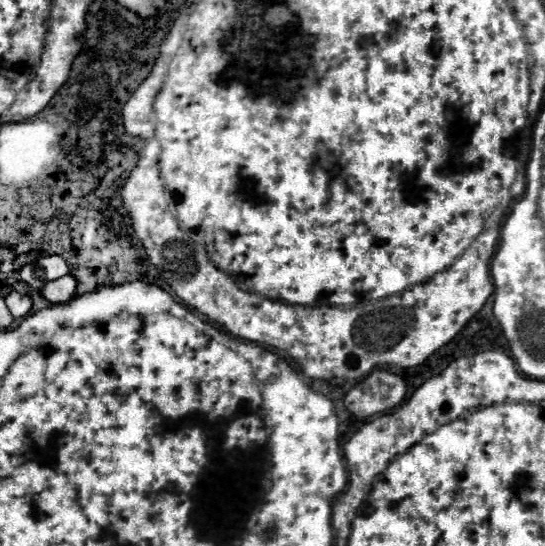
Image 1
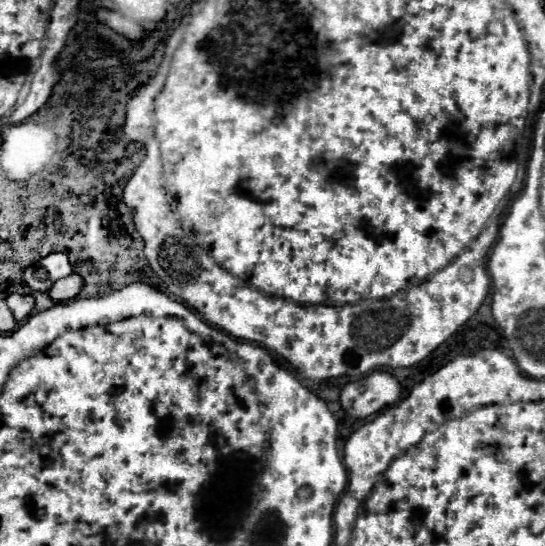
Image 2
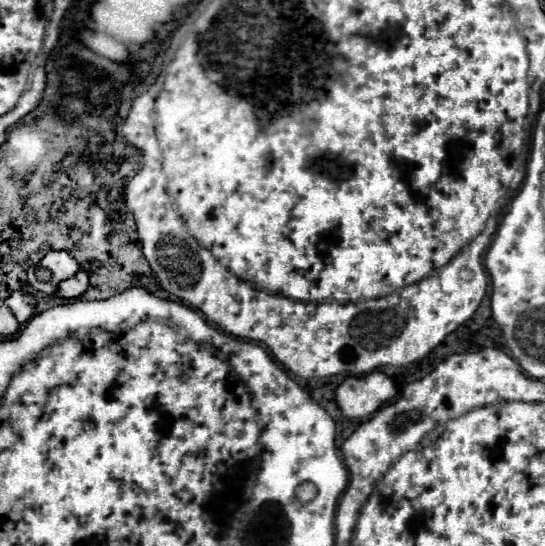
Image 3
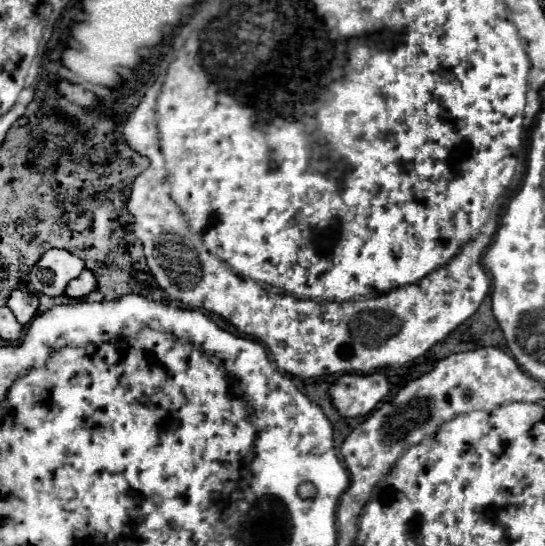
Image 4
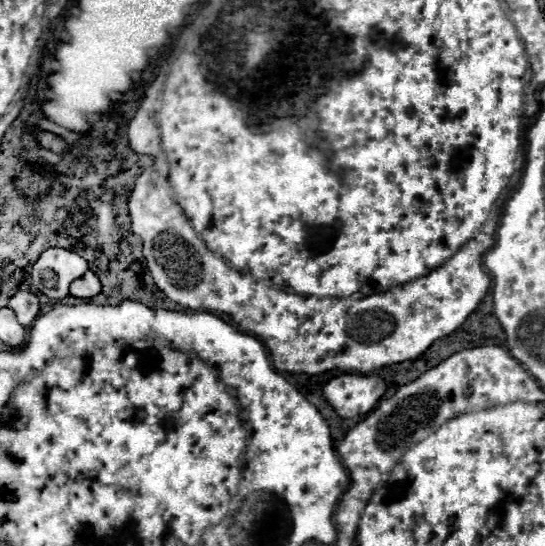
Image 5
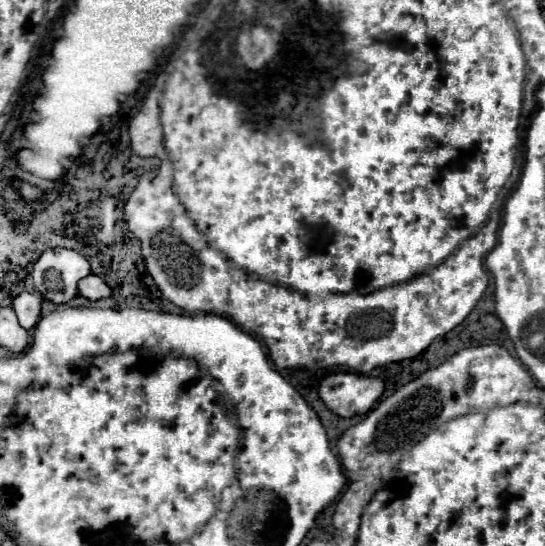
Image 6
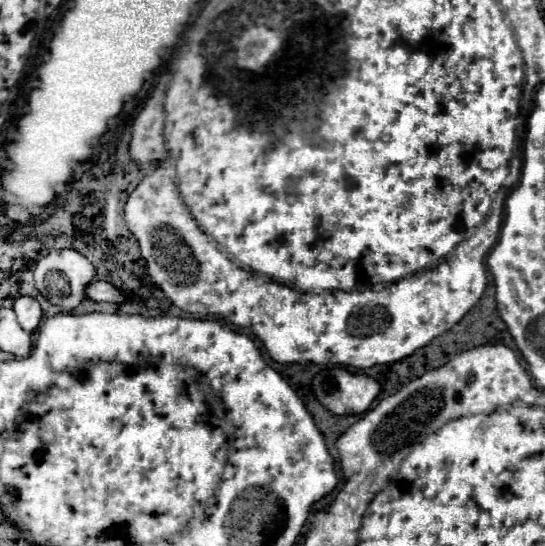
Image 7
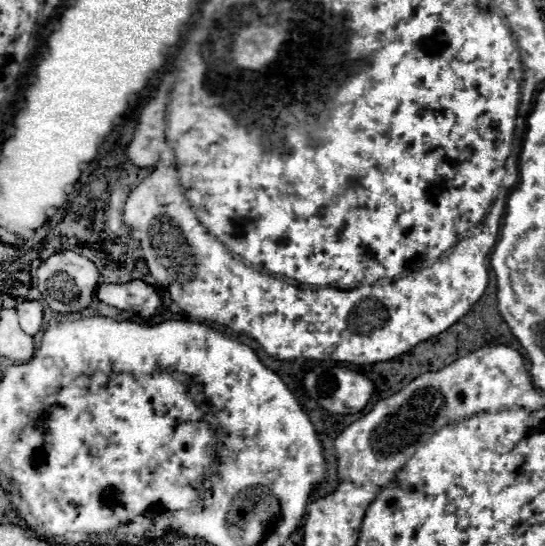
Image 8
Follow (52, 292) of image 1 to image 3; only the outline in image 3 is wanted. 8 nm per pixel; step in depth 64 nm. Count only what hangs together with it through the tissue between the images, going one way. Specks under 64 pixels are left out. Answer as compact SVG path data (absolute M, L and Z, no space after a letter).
M82 270L74 278L62 282L60 284L60 290L56 294L62 296L62 298L76 298L76 296L84 294L88 290L88 286L90 286L90 276L88 276L88 272Z

